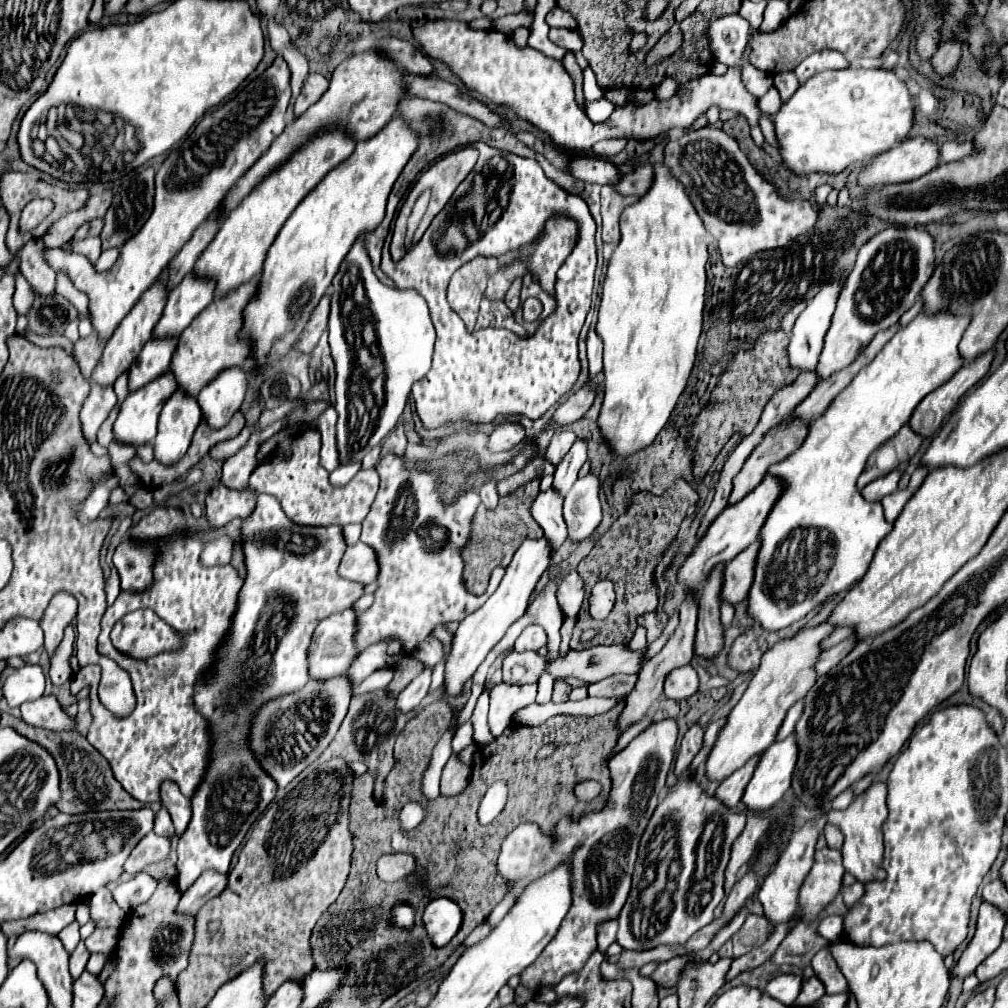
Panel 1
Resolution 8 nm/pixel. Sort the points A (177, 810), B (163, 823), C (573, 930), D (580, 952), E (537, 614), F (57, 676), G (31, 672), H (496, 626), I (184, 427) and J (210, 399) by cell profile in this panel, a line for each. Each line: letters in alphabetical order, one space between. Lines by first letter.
A
B
C D
E
F
G
H
I
J

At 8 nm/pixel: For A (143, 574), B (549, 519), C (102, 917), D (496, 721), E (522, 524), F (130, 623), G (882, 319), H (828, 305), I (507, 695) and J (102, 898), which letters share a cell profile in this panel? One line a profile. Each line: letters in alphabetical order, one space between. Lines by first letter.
A
B
C J
D I
E
F
G
H

